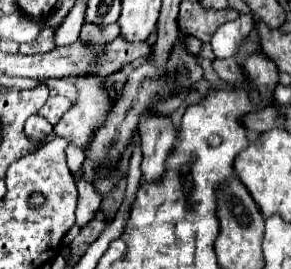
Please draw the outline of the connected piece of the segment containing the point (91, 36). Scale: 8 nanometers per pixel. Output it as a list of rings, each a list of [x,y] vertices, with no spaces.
[[[85,23],[83,25],[83,31],[81,31],[81,39],[85,41],[85,43],[89,43],[95,51],[103,51],[103,47],[105,47],[105,43],[109,43],[111,39],[115,39],[119,35],[119,25],[115,23],[115,25],[107,25],[107,27],[95,27],[95,25],[91,25],[91,23]]]

